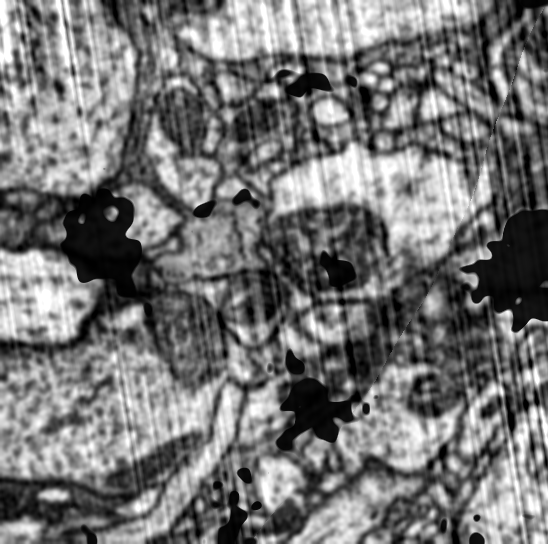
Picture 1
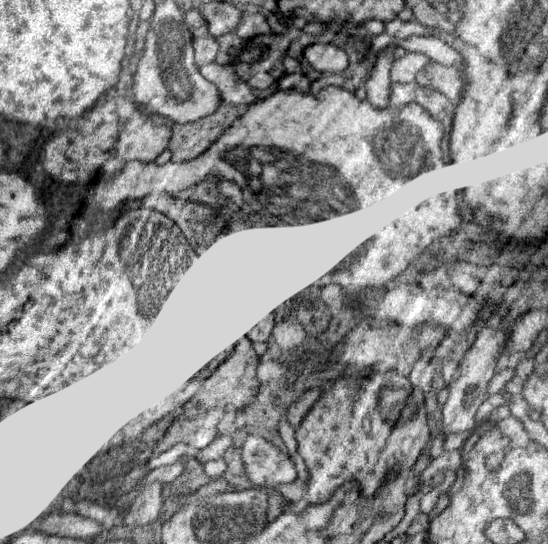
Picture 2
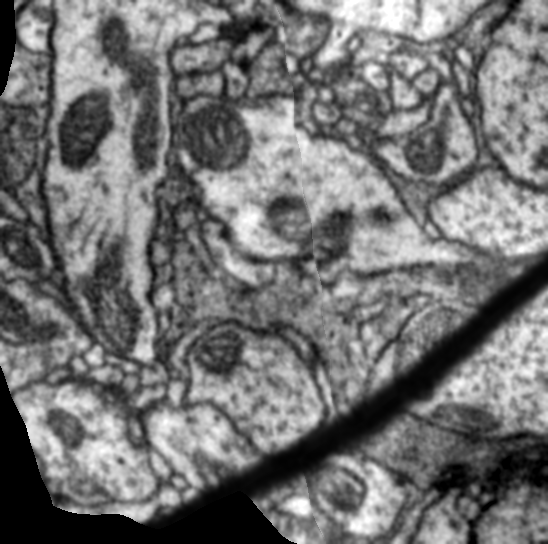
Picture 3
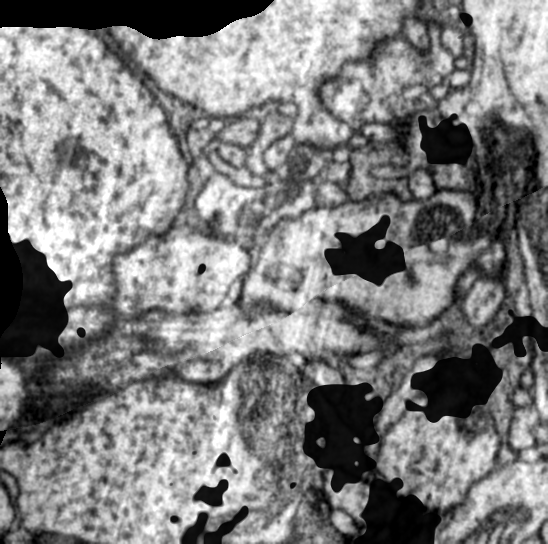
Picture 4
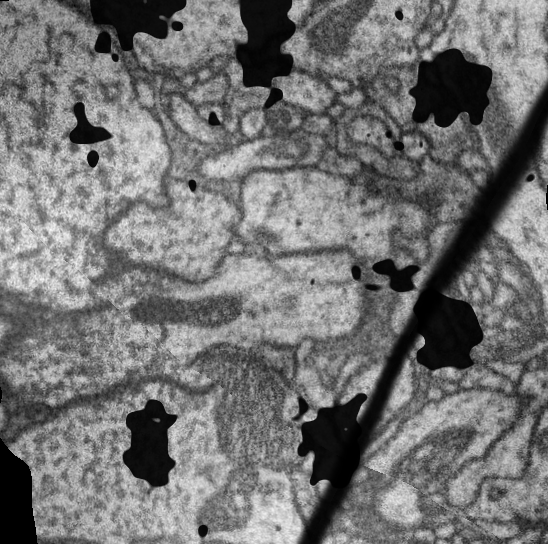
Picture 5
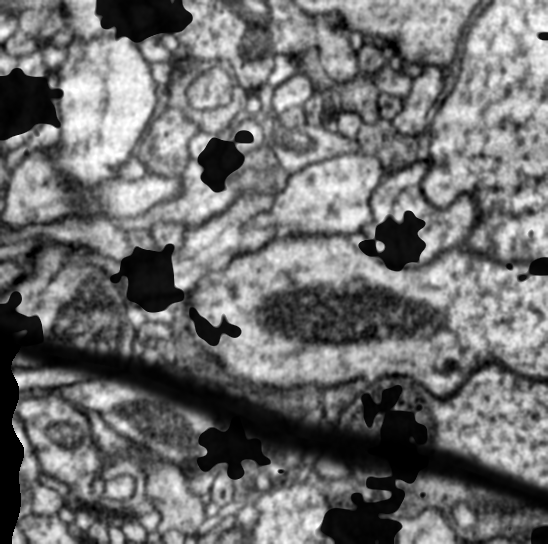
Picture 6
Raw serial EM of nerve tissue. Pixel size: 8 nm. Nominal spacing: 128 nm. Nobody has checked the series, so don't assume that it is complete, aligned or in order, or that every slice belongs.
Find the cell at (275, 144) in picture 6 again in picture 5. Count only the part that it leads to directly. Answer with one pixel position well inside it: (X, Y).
(297, 150)

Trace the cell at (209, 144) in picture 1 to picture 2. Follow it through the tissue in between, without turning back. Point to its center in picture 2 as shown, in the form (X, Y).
(206, 49)

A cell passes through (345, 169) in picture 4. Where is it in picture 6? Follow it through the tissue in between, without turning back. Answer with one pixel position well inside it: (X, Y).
(294, 117)

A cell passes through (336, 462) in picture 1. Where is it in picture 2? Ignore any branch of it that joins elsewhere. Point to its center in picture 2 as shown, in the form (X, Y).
(299, 408)

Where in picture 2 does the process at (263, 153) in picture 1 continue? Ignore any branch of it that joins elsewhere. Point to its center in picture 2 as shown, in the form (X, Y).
(261, 82)

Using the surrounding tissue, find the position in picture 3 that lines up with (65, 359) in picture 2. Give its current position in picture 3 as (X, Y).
(487, 369)

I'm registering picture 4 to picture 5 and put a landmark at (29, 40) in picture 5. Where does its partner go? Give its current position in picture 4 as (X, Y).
(64, 75)

